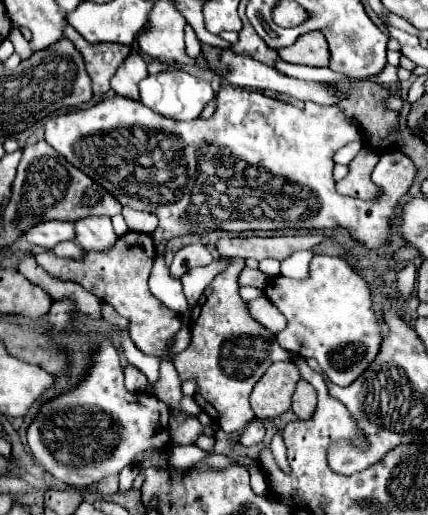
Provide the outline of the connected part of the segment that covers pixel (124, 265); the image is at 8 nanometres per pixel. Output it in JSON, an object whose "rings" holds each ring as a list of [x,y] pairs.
{"rings":[[[125,233],[123,237],[117,239],[115,247],[109,253],[89,251],[85,255],[85,261],[59,259],[51,255],[51,251],[43,251],[35,259],[49,275],[61,281],[79,283],[83,289],[97,295],[101,301],[113,305],[113,309],[129,321],[129,335],[143,353],[157,355],[157,357],[163,357],[169,353],[169,345],[181,329],[181,315],[177,315],[175,311],[169,311],[169,307],[157,301],[149,291],[147,279],[155,259],[155,245],[151,235]]]}

